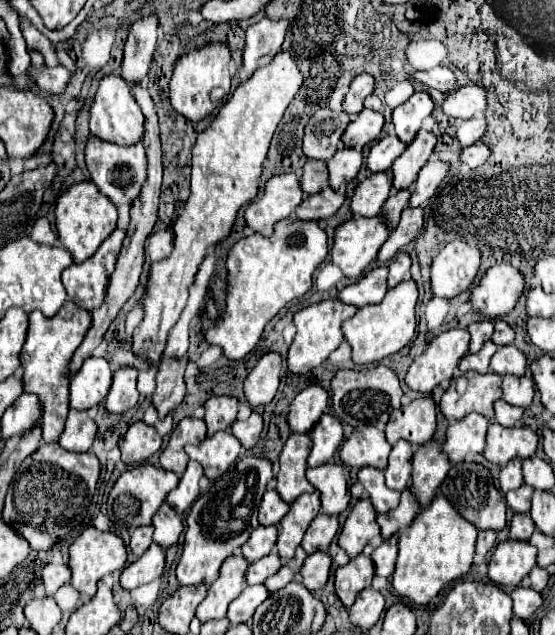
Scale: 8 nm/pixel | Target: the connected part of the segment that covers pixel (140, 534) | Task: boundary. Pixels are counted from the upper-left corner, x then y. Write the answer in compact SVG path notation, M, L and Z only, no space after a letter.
M143 525L143 527L137 527L133 533L131 533L131 551L135 557L141 557L149 545L153 543L151 541L151 535L153 535L153 527L151 525Z

